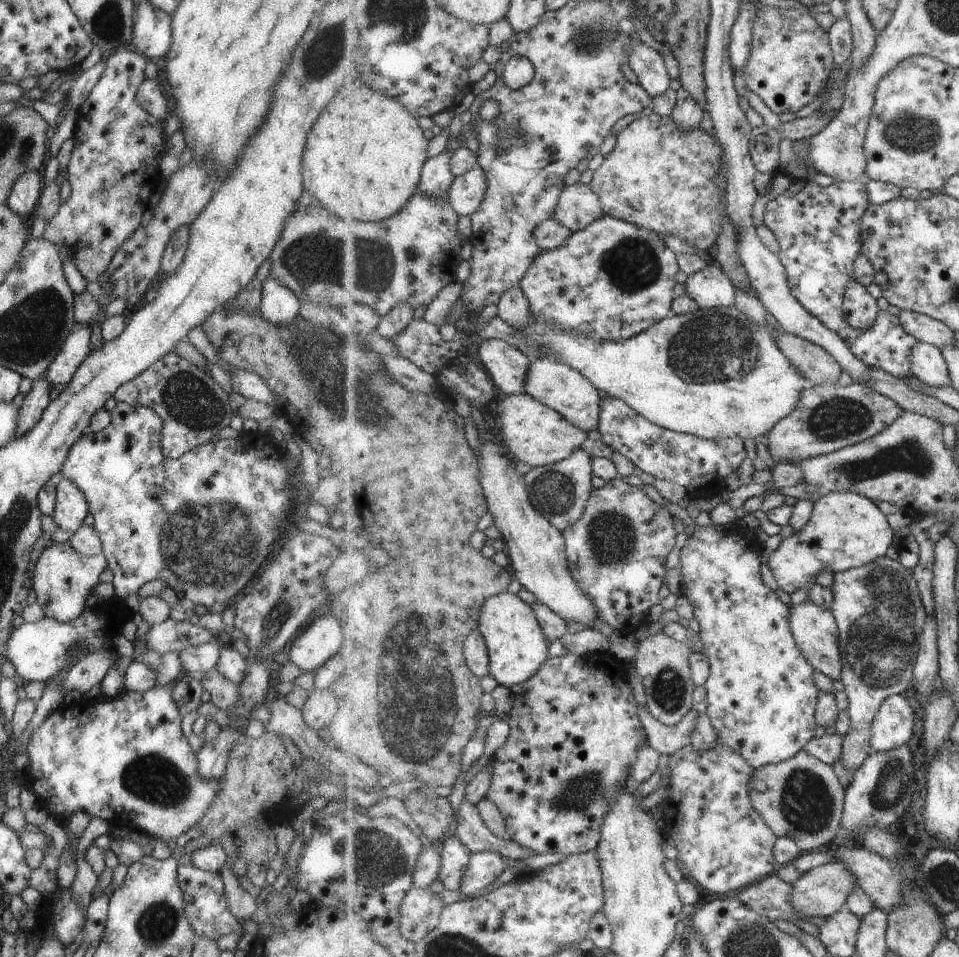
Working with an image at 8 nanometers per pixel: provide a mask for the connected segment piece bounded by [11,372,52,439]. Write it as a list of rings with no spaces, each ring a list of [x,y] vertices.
[[[44,372],[32,380],[31,388],[24,395],[21,406],[18,408],[18,421],[15,434],[11,439],[26,433],[39,420],[42,410],[51,399],[51,387]]]

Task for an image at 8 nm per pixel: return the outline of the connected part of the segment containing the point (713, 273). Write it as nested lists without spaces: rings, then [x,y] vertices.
[[[709,265],[687,277],[686,292],[701,309],[736,306],[736,286],[721,267]]]

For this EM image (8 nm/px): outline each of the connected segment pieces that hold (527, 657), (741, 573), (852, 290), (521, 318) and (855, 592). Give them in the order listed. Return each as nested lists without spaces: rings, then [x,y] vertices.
[[[511,592],[488,598],[483,603],[478,629],[486,639],[490,654],[491,676],[499,685],[515,687],[527,682],[539,672],[550,657],[550,644],[542,631],[534,608]]]
[[[702,527],[695,530],[688,543],[679,552],[682,577],[684,582],[684,596],[693,607],[693,614],[700,625],[700,638],[703,644],[703,651],[710,660],[710,677],[704,684],[707,698],[707,715],[715,727],[718,740],[731,750],[737,751],[754,769],[763,768],[767,765],[776,765],[786,761],[796,754],[802,752],[810,741],[817,735],[818,722],[816,721],[816,710],[818,708],[819,689],[815,682],[814,666],[805,658],[802,650],[799,650],[798,643],[790,627],[790,606],[786,606],[775,596],[775,591],[767,588],[761,580],[761,554],[757,552],[753,541],[747,540],[743,534],[727,535],[715,528]]]
[[[853,279],[844,293],[843,314],[846,314],[847,322],[856,329],[870,329],[877,318],[881,316],[877,299],[869,294],[866,286]]]
[[[519,288],[510,289],[500,298],[496,298],[496,302],[498,315],[516,329],[524,327],[533,314],[530,302]]]
[[[879,557],[856,569],[838,572],[834,574],[832,593],[834,601],[832,613],[835,615],[839,629],[840,649],[842,650],[842,677],[840,678],[844,691],[848,694],[848,714],[850,717],[849,732],[843,737],[842,764],[851,774],[850,782],[854,774],[862,768],[863,763],[872,753],[872,725],[883,703],[895,693],[907,690],[909,682],[914,680],[915,663],[918,661],[920,646],[917,646],[917,636],[921,636],[928,615],[919,586],[913,574],[906,569],[901,562],[889,564],[891,558]]]

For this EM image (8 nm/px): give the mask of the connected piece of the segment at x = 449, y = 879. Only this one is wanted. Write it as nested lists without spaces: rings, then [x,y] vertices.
[[[456,834],[444,838],[442,843],[442,865],[438,880],[445,889],[460,892],[472,852]]]

